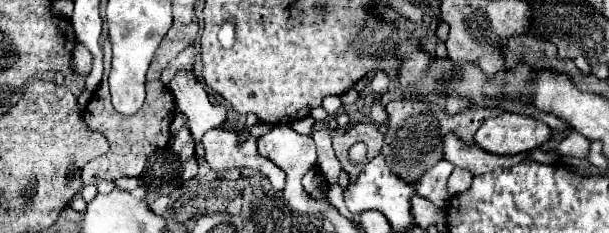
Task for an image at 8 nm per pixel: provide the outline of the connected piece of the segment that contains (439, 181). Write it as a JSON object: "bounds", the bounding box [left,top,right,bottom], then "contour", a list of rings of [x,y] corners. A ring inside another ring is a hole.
{"bounds":[413,161,453,207],"contour":[[[439,161],[433,169],[427,169],[417,181],[413,181],[413,189],[421,197],[435,203],[437,207],[445,207],[451,197],[447,193],[447,179],[451,171],[453,171],[453,165],[449,165],[449,161]]]}

